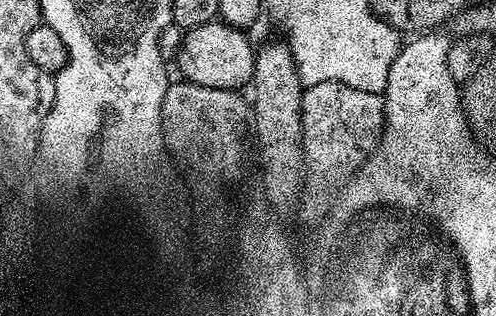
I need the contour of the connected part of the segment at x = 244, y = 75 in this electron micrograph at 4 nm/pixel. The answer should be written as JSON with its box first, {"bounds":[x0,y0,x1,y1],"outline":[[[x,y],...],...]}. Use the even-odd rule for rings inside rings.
{"bounds":[183,20,255,91],"outline":[[[214,20],[207,24],[199,24],[199,28],[191,28],[183,34],[183,58],[193,65],[191,80],[207,88],[240,91],[241,86],[248,87],[253,81],[255,68],[255,46],[249,43],[244,29],[229,26],[226,22]]]}

